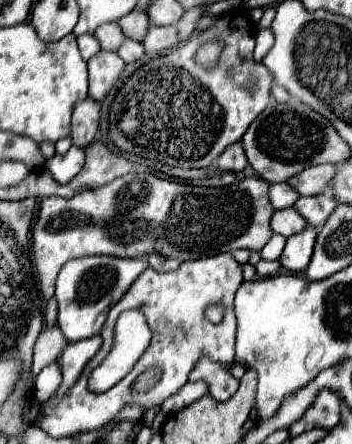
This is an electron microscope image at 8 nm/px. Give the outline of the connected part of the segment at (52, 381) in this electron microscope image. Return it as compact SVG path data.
M50 363L48 367L44 367L40 371L40 375L36 377L36 387L34 387L34 397L44 403L46 399L50 399L52 395L56 395L58 387L60 387L60 381L62 381L62 375L60 375L60 369L56 363Z

